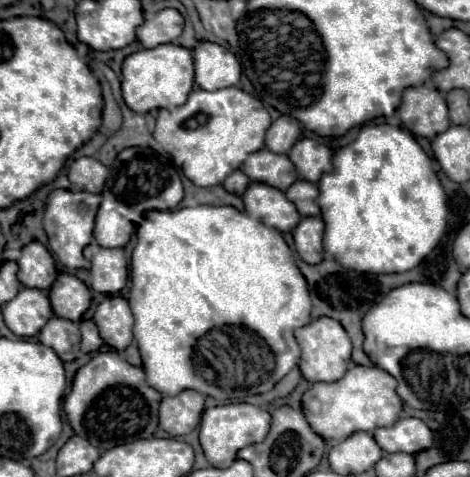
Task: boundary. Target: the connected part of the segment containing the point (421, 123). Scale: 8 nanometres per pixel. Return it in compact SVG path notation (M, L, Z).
M426 85L408 87L402 93L402 103L398 107L402 125L416 137L432 139L434 135L450 127L448 107L444 97Z

